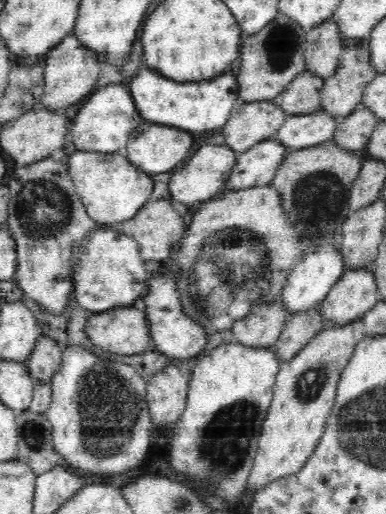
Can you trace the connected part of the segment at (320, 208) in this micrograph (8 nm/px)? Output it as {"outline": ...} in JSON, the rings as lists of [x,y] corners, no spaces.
{"outline":[[[333,141],[302,150],[289,149],[277,169],[271,186],[281,194],[287,218],[297,226],[303,247],[319,242],[335,242],[342,223],[352,212],[349,206],[350,189],[359,175],[362,158],[345,151]]]}

